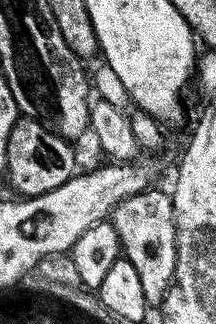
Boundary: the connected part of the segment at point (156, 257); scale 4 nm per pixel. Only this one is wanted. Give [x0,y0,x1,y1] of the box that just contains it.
[109,187,177,306]

